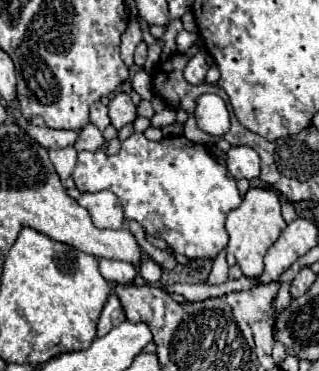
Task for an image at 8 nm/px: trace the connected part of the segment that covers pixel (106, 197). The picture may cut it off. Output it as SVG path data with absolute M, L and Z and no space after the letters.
M109 190L83 194L77 202L89 210L91 220L97 228L121 228L125 222L119 198Z

